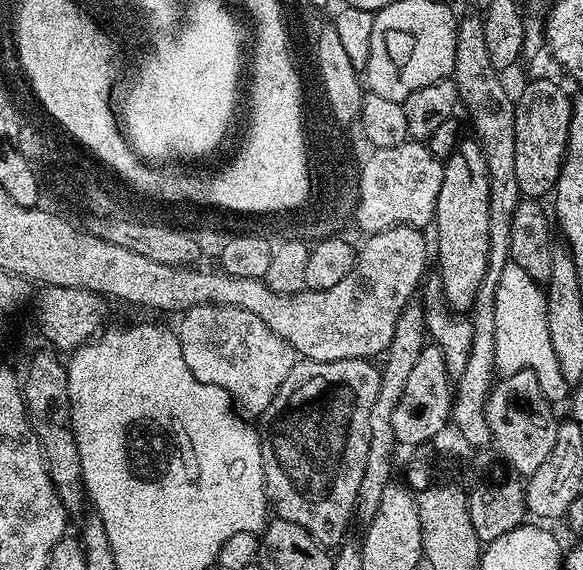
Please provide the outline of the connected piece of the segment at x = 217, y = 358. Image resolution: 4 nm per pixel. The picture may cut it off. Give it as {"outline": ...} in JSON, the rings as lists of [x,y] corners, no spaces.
{"outline":[[[196,304],[179,320],[182,358],[186,358],[190,374],[194,374],[198,382],[226,390],[239,407],[241,404],[245,408],[243,411],[249,417],[267,413],[282,382],[286,382],[286,374],[294,370],[298,359],[294,346],[278,338],[278,334],[274,334],[258,314],[234,306]]]}

